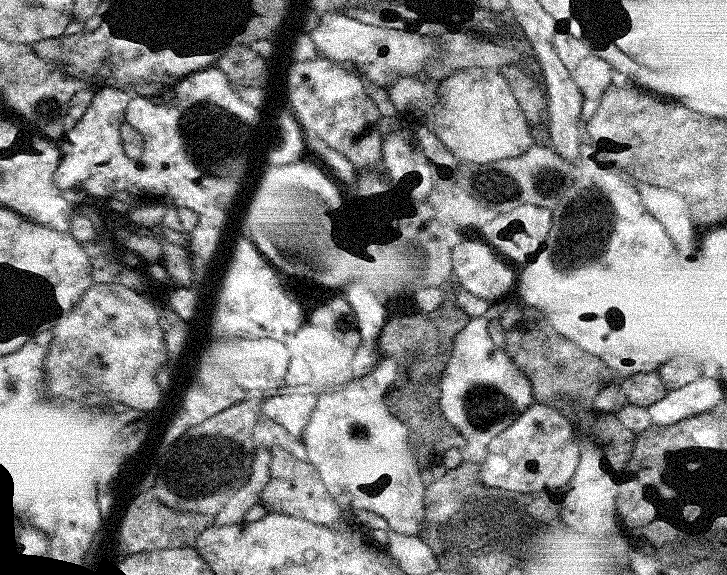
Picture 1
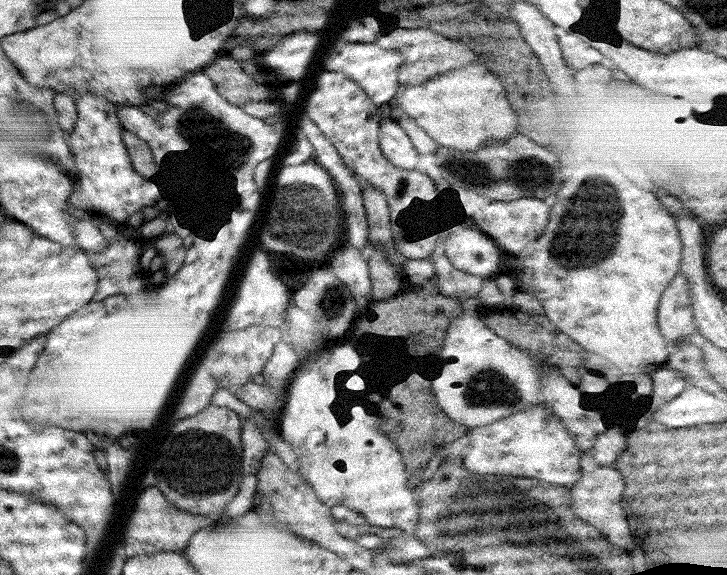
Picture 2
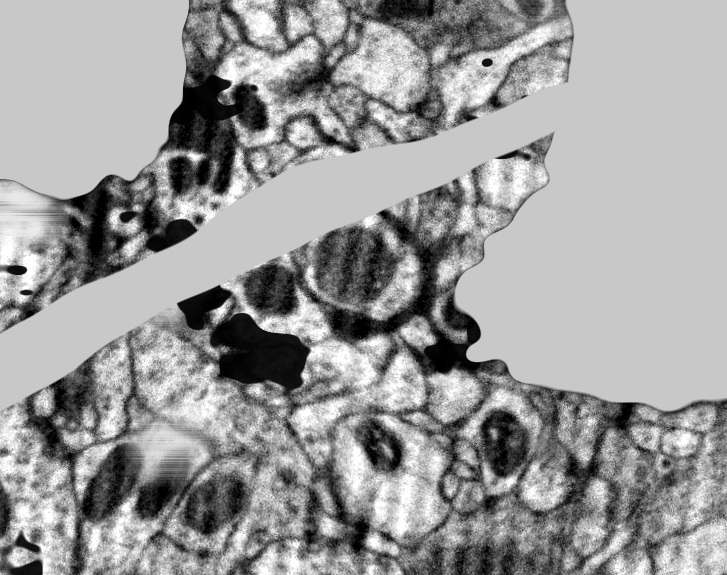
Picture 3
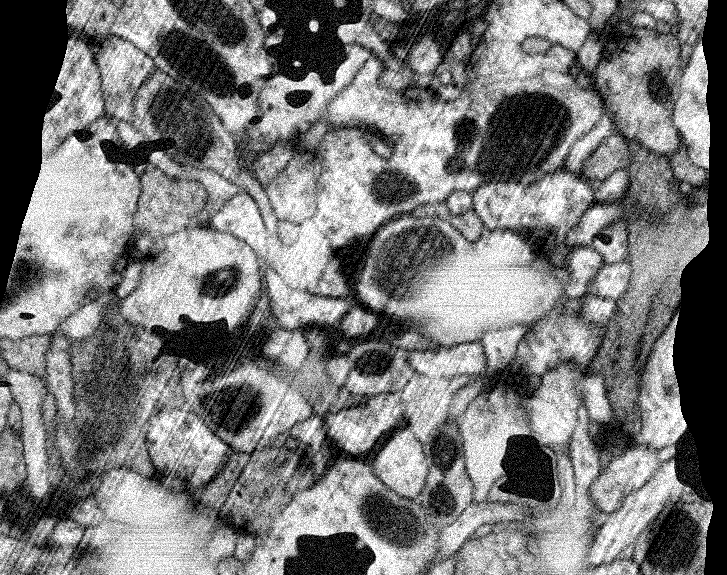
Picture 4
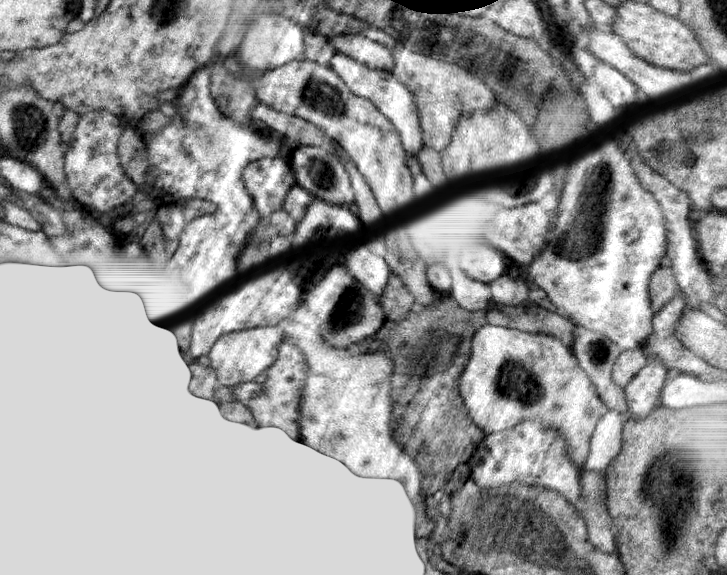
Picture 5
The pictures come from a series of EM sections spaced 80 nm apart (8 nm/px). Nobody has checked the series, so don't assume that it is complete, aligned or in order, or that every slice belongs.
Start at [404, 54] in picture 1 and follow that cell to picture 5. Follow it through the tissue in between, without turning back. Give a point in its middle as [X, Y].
[397, 105]

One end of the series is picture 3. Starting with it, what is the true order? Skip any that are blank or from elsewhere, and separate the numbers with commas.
3, 4, 1, 2, 5

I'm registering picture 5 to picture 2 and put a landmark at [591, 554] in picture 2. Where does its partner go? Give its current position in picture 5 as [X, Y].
[581, 563]

